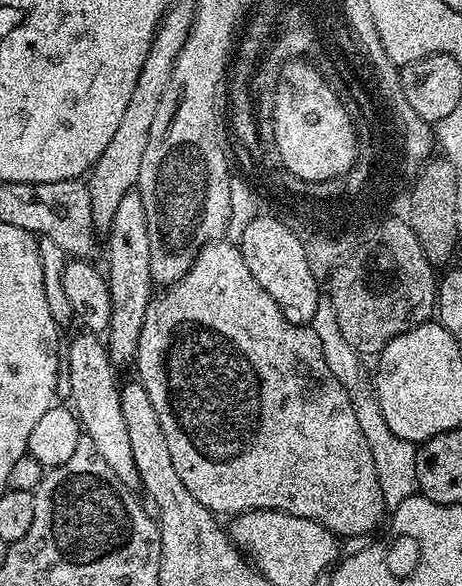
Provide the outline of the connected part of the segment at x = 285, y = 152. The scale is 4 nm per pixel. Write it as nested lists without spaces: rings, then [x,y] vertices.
[[[291,65],[291,69],[287,69],[274,115],[275,121],[279,121],[279,150],[282,157],[287,157],[289,171],[303,173],[305,179],[317,179],[331,177],[331,173],[343,173],[343,169],[351,165],[351,128],[347,125],[347,117],[343,117],[343,109],[335,105],[334,95],[327,93],[327,85],[323,85],[311,69],[303,69],[303,65]]]

